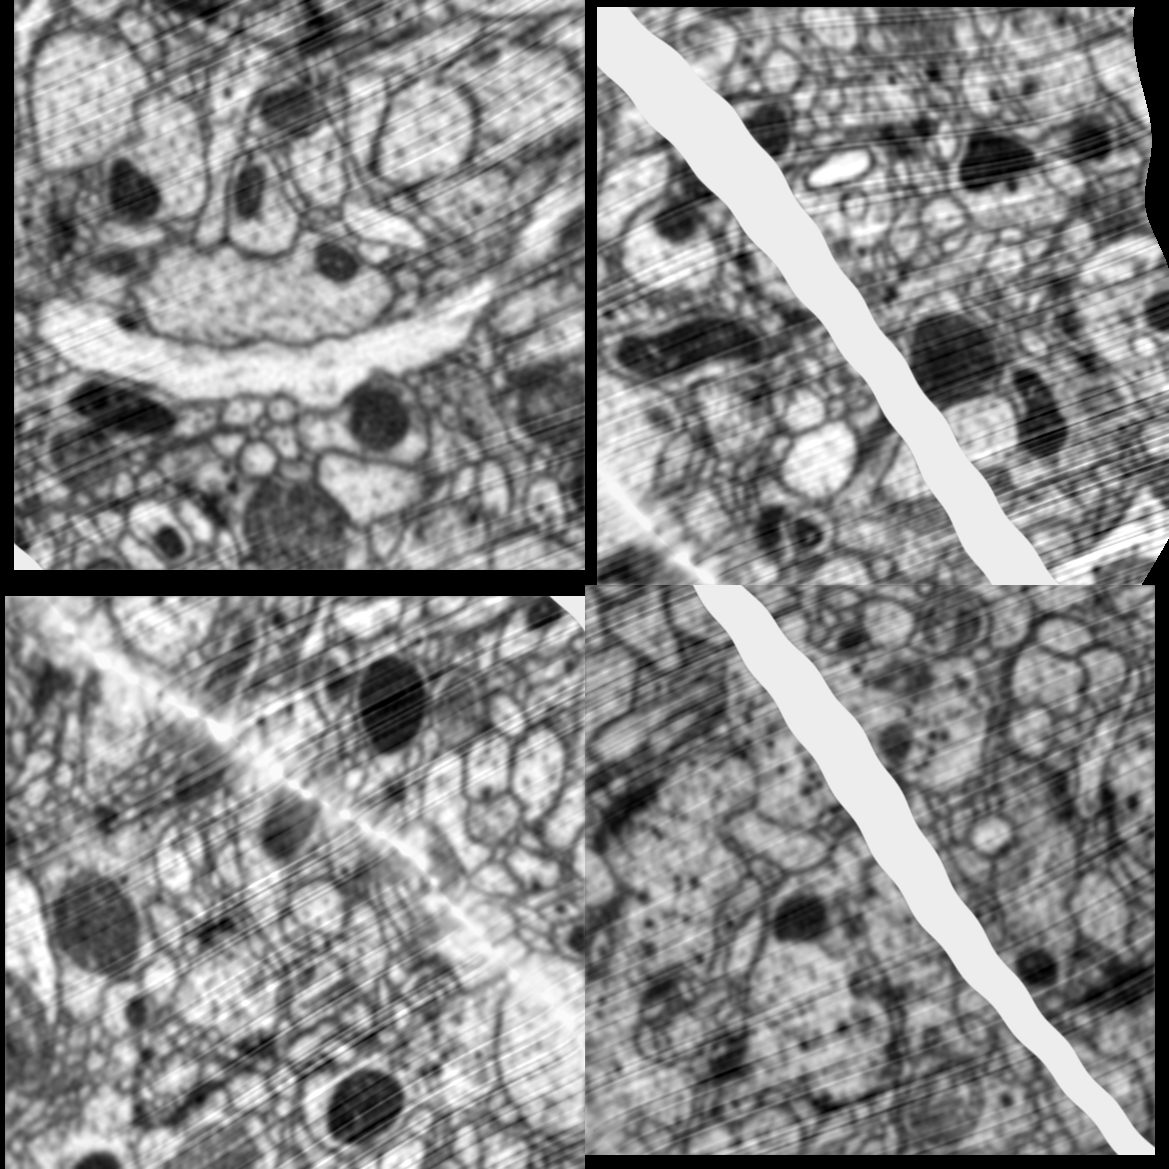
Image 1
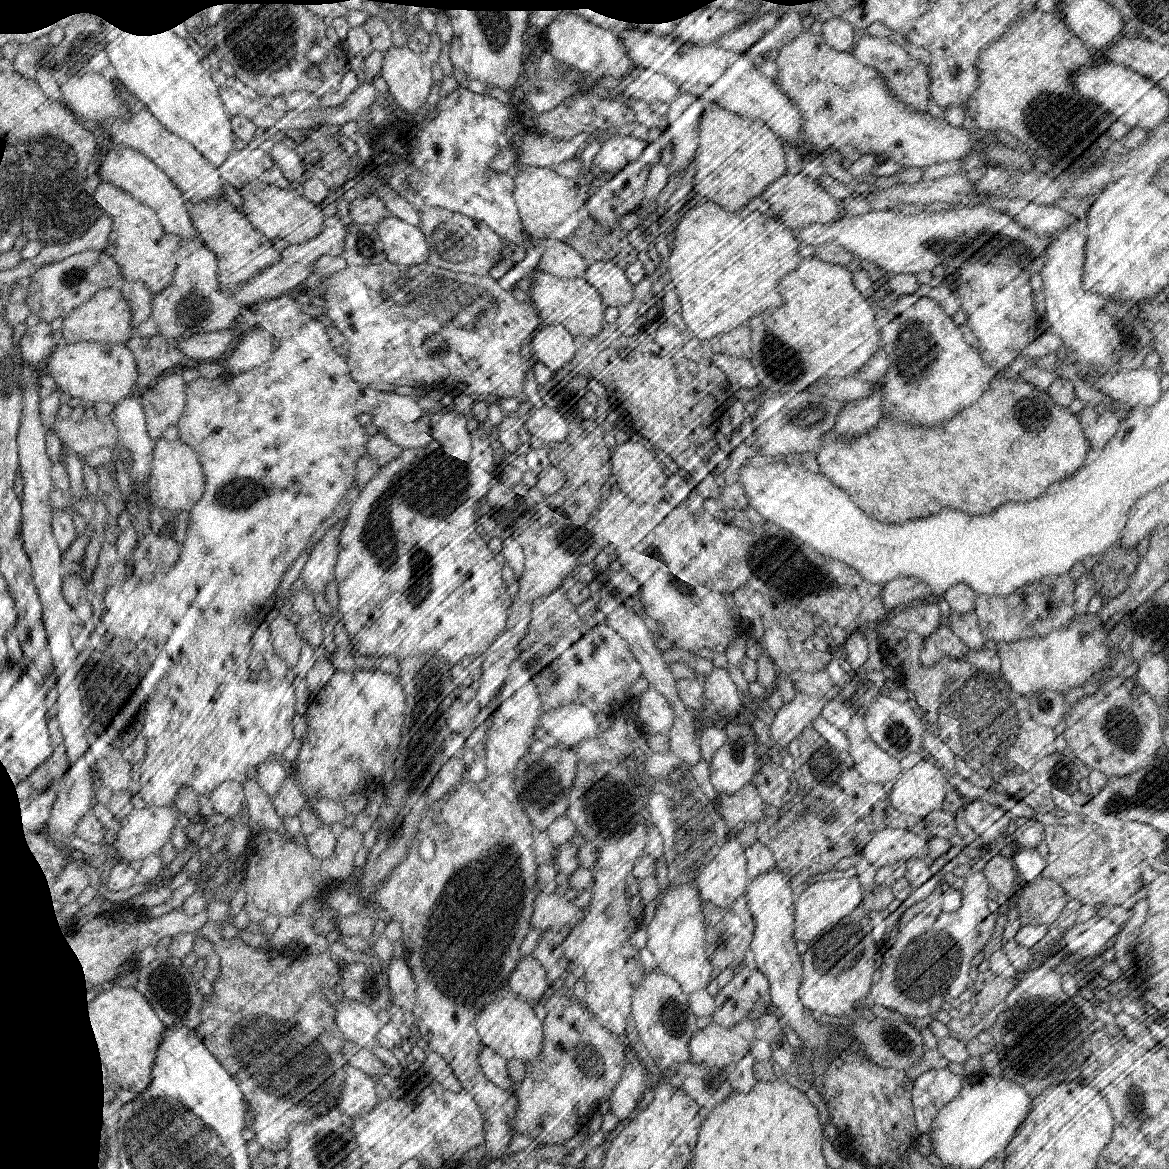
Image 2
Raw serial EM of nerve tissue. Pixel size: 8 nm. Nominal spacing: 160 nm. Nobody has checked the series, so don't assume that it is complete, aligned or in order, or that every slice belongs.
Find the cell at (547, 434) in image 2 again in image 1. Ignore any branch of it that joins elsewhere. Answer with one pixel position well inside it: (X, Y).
(990, 835)

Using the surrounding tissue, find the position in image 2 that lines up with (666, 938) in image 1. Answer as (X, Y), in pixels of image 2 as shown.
(263, 533)

